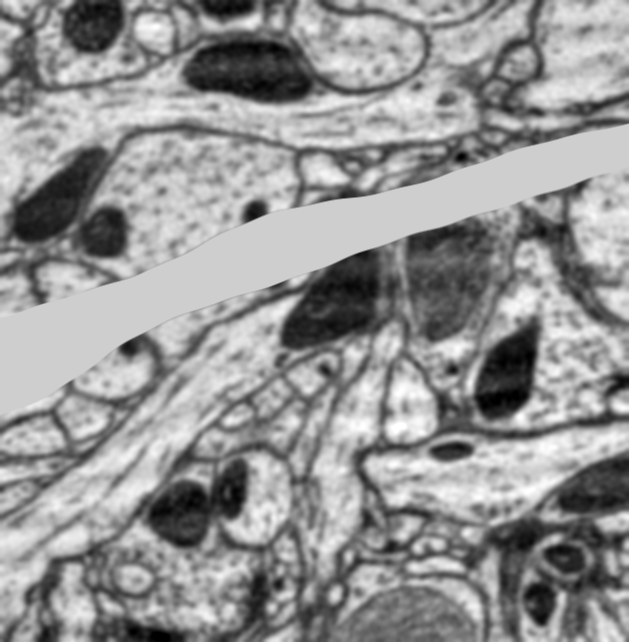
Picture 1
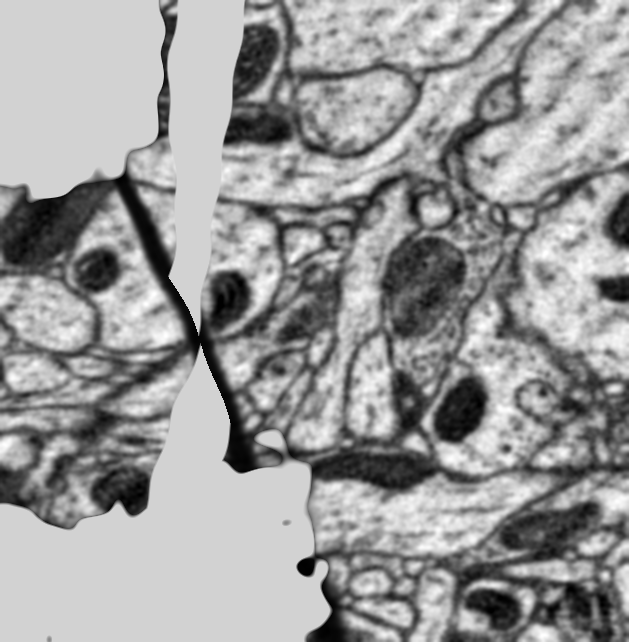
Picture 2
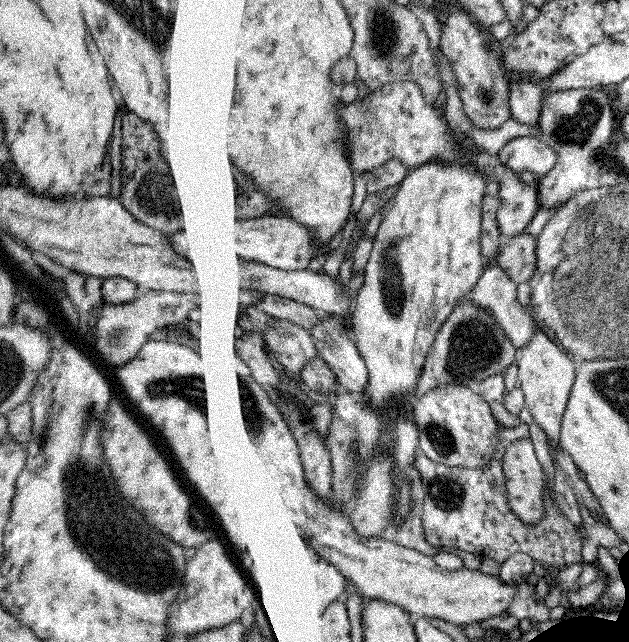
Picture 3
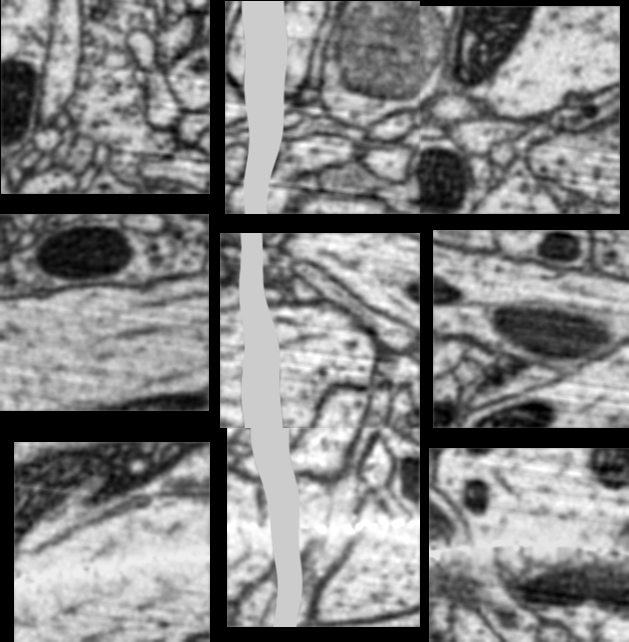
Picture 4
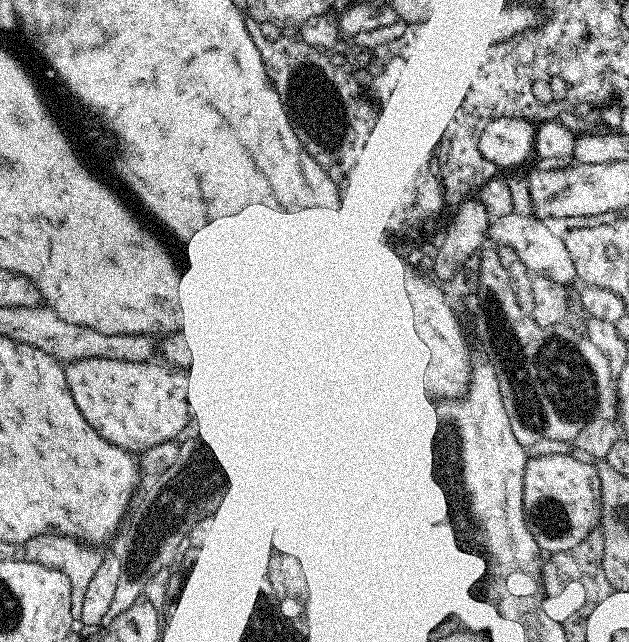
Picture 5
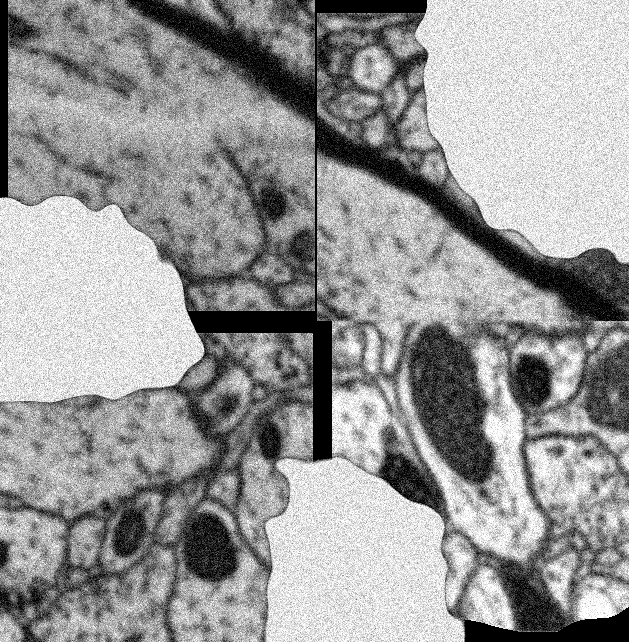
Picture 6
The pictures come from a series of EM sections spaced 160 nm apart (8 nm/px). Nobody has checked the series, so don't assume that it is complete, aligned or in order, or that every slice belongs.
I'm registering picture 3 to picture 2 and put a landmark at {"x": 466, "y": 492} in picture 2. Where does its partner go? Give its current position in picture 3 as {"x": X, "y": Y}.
{"x": 433, "y": 134}

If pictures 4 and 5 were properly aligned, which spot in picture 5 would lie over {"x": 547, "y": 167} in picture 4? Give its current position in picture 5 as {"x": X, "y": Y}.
{"x": 623, "y": 491}

